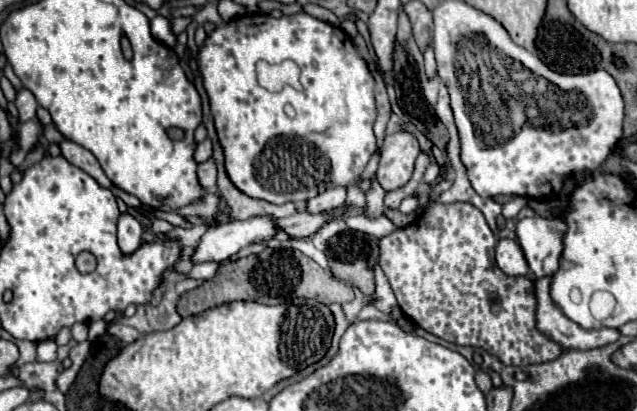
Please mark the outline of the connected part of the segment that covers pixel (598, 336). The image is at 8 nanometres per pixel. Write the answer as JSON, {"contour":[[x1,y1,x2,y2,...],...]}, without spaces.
{"contour":[[549,278,535,280,537,294,537,330,547,338,553,338,563,350,593,350,607,344,617,342,621,336,615,328,599,328,599,330,583,330,567,316,559,312,549,296]]}

